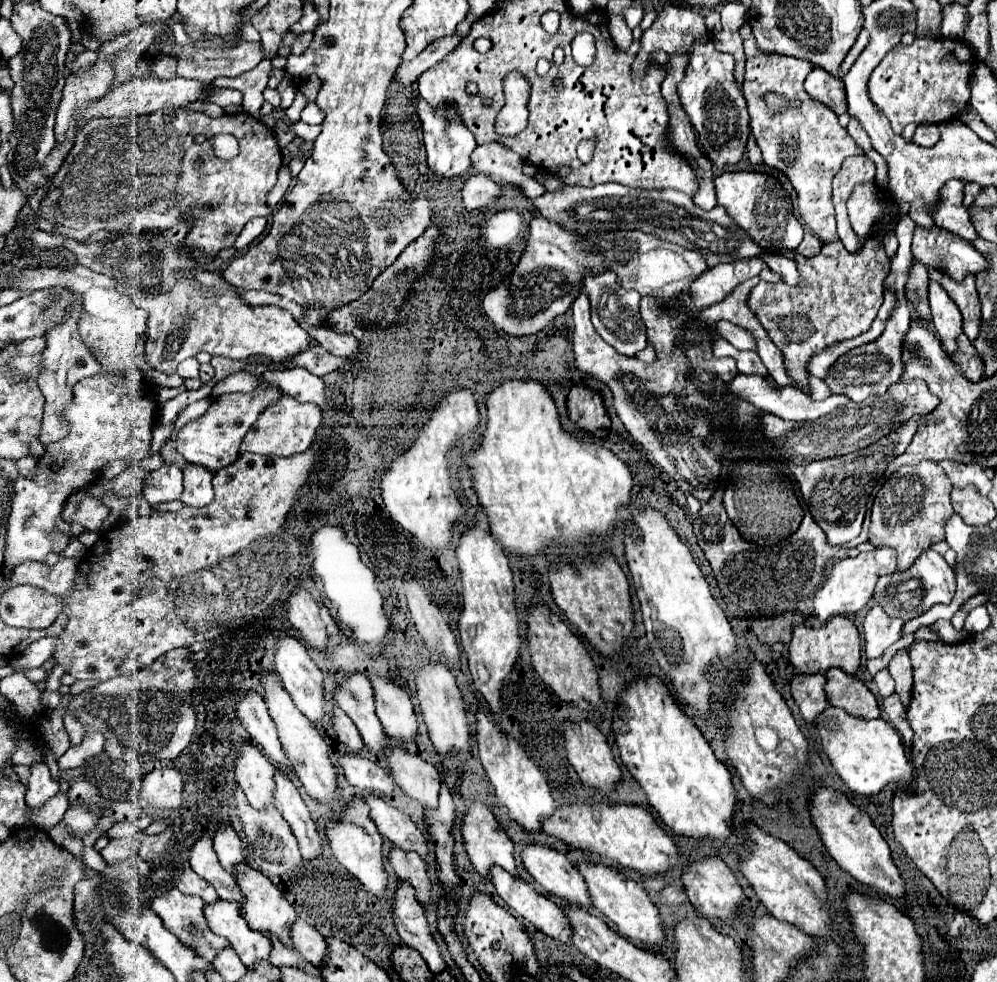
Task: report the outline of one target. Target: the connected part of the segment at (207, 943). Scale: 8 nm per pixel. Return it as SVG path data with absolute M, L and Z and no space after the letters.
M176 886L170 888L168 892L162 892L152 898L152 910L162 918L164 926L168 926L168 930L172 930L180 938L180 942L184 942L186 946L192 946L198 954L204 954L204 958L208 958L208 962L212 962L212 958L216 956L216 950L220 950L220 946L228 946L228 940L216 936L208 928L202 908L204 908L204 900L200 896L182 894Z

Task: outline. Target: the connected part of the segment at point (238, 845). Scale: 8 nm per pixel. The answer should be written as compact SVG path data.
M218 824L216 826L214 852L218 854L218 860L224 866L224 870L230 872L230 874L232 874L236 864L246 862L242 840L238 838L238 834L232 830L230 824Z

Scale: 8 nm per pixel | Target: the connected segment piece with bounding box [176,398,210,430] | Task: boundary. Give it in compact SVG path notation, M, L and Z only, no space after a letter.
M204 398L204 400L198 400L198 402L190 404L188 408L184 408L184 412L182 412L182 414L178 416L178 420L176 420L176 430L180 430L180 426L184 426L188 420L202 416L202 414L208 410L208 406L210 406L210 400Z

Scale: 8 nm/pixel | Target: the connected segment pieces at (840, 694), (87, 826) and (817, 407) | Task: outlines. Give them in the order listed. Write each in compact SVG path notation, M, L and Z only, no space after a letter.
M840 668L828 670L826 678L826 694L832 706L842 708L856 718L880 718L880 708L874 694L858 678L844 674Z
M72 806L72 808L68 808L68 812L66 812L66 816L64 816L62 822L68 826L68 830L72 834L76 834L76 836L82 838L86 832L90 832L96 826L98 818L96 818L96 814L92 814L86 808Z
M738 374L738 376L732 380L730 390L732 390L732 394L736 394L738 398L742 398L742 400L754 404L756 408L760 408L760 410L764 410L764 412L768 412L768 414L774 414L774 416L778 416L778 418L782 418L782 420L792 420L792 422L816 420L816 418L820 418L820 416L824 416L824 414L830 414L830 412L834 412L836 408L848 404L848 398L842 398L842 396L838 396L838 394L832 394L832 396L828 396L826 400L816 402L816 400L812 400L806 392L802 392L800 388L794 388L794 386L772 388L762 376L746 376L746 374Z

